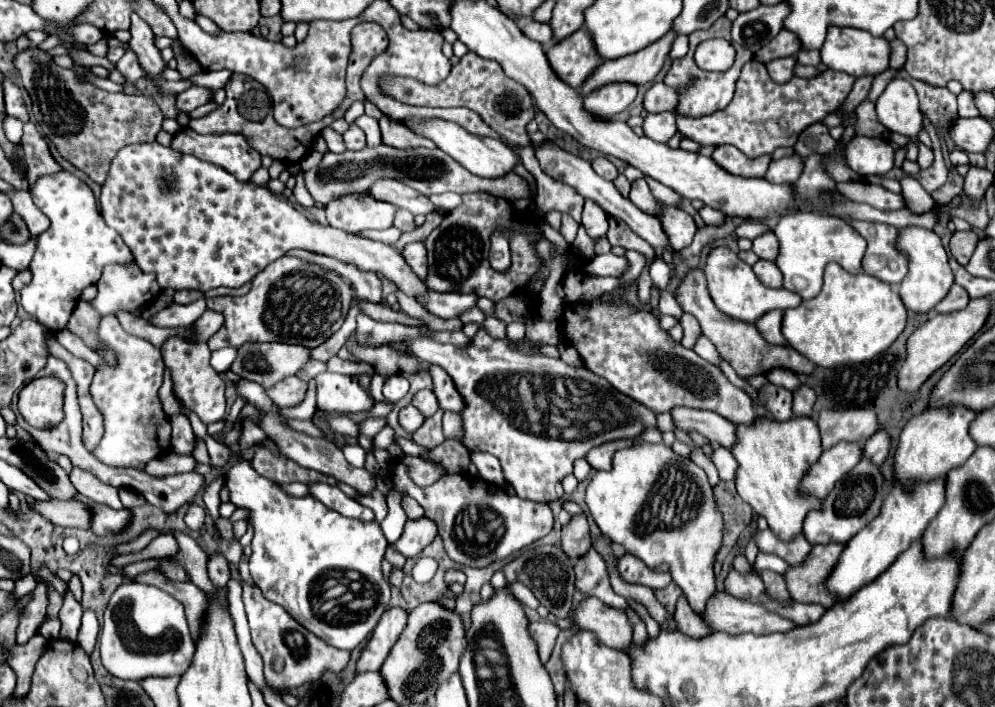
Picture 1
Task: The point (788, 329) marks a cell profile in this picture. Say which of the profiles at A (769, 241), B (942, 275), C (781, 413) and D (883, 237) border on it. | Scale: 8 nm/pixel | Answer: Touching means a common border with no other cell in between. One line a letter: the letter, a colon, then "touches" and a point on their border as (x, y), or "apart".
A: apart
B: touches (900, 298)
C: apart
D: touches (878, 278)

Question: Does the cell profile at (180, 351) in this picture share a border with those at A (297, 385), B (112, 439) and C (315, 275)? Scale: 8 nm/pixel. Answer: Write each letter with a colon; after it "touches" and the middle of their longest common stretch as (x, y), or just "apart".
A: apart
B: touches (161, 358)
C: touches (217, 328)

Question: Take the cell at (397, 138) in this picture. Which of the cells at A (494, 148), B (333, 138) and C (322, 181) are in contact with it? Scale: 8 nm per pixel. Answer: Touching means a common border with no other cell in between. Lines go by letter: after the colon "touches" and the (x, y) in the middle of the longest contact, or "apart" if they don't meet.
A: touches (422, 135)
B: apart
C: touches (408, 147)

